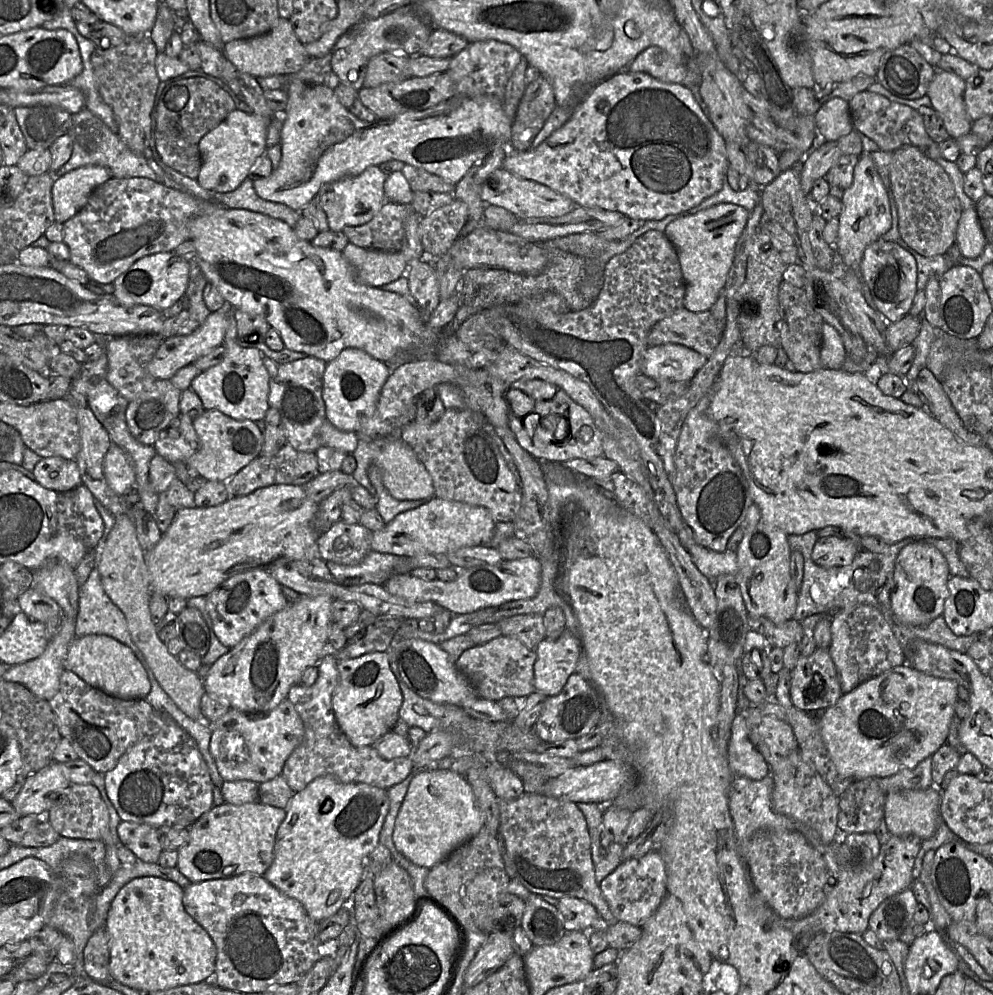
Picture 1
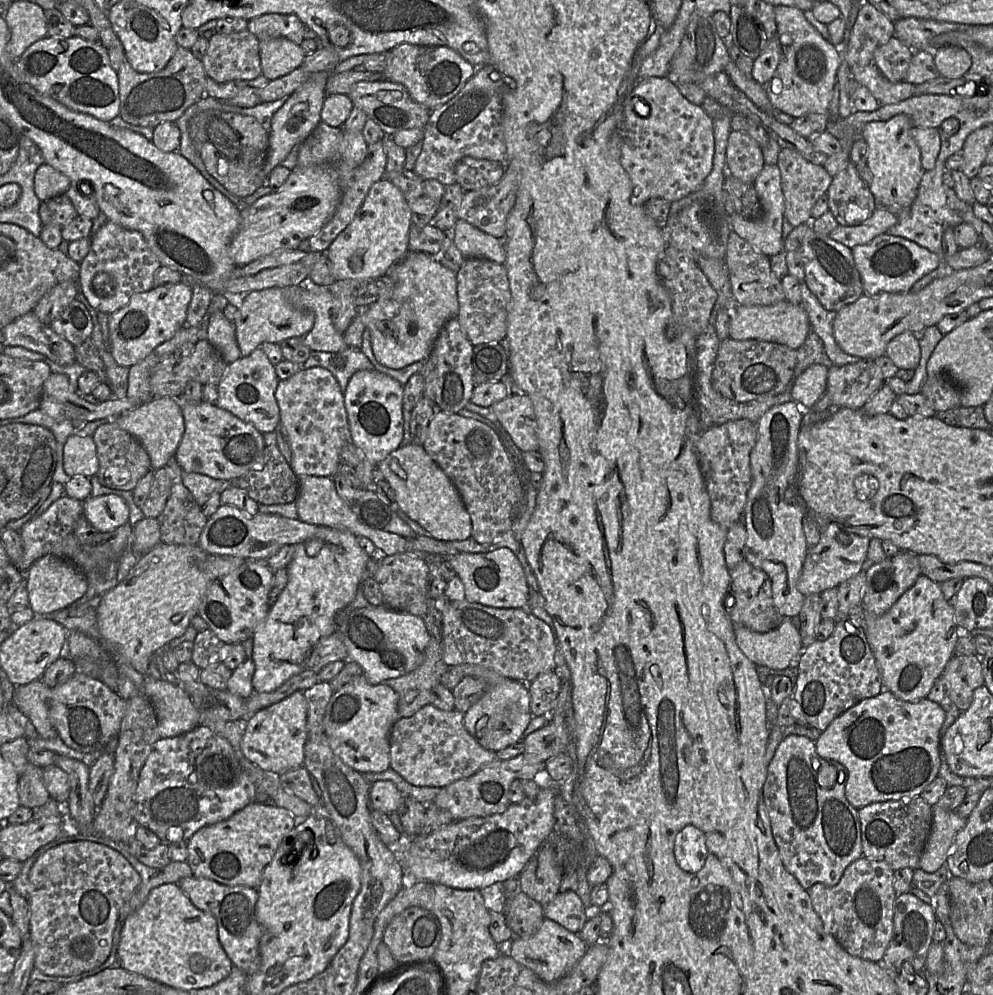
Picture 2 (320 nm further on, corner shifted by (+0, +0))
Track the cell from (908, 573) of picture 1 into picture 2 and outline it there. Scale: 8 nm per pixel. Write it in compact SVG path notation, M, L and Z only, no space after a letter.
M924 574L886 613L880 616L868 614L860 605L855 621L866 634L883 679L884 690L908 702L927 697L954 656L961 634L955 622L952 603L945 599L940 584Z

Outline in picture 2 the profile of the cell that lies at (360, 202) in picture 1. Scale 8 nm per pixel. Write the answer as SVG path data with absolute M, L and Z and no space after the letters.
M386 178L375 182L351 223L326 251L335 280L364 282L388 274L409 252L411 212L402 192Z

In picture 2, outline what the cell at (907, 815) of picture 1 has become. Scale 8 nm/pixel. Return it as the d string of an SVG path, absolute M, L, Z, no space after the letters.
M933 807L931 831L919 861L919 869L933 873L943 864L947 864L955 837L966 823L967 819L962 818L956 811Z

